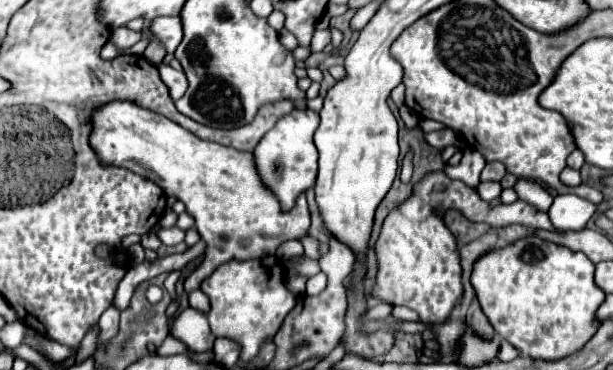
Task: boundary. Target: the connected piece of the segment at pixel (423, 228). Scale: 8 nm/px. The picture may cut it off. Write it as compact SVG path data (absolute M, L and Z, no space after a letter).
M428 173L420 183L414 185L414 193L408 201L398 205L384 221L380 237L376 241L376 259L378 273L376 283L372 287L372 297L378 297L390 305L404 305L414 309L424 323L444 323L456 303L464 295L462 285L462 267L458 255L458 243L454 235L444 225L442 217L434 211L446 209L462 209L470 211L470 215L484 215L484 221L502 227L502 225L530 225L536 229L554 229L548 215L534 209L524 201L516 201L512 205L496 205L490 207L480 199L476 189L468 187L462 181L454 181L444 173Z

